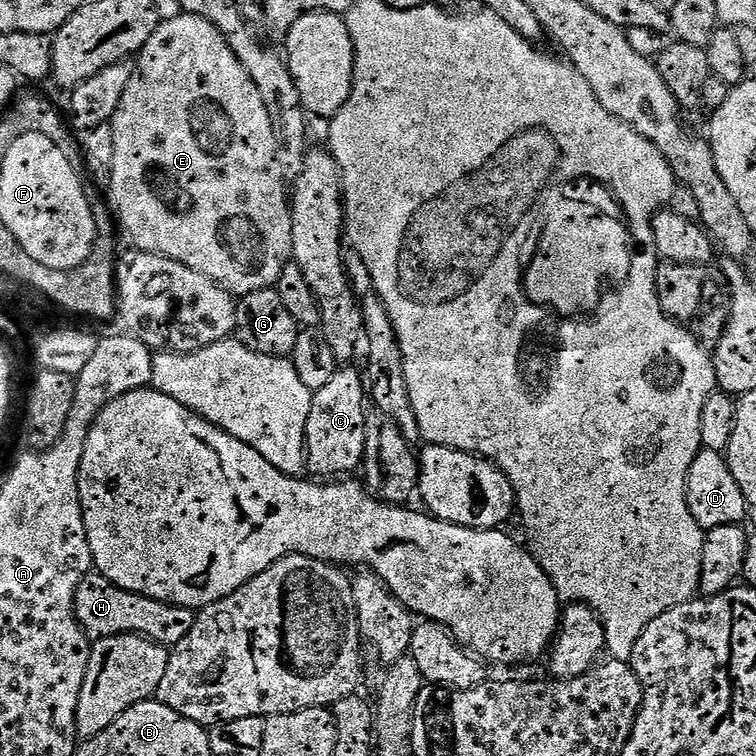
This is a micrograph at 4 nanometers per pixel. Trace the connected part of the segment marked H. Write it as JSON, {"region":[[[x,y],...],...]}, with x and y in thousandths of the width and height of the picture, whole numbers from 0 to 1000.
{"region":[[[131,759],[111,763],[101,787],[101,816],[118,848],[134,847],[136,841],[190,841],[205,852],[226,860],[233,856],[257,828],[261,811],[253,804],[221,799],[188,786],[177,786]]]}

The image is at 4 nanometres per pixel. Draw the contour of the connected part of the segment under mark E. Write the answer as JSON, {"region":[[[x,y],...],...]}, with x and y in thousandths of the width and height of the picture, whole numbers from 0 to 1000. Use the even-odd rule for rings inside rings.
{"region":[[[247,19],[213,26],[177,83],[180,97],[177,103],[172,103],[172,114],[167,114],[167,124],[161,124],[161,135],[156,135],[156,146],[147,161],[151,172],[151,225],[148,238],[140,245],[140,265],[156,292],[157,306],[169,311],[180,333],[197,333],[241,347],[241,352],[251,352],[251,357],[278,368],[288,380],[307,388],[308,393],[316,394],[336,384],[364,378],[373,357],[386,344],[386,271],[382,245],[376,245],[378,224],[370,210],[370,189],[365,185],[352,135],[347,135],[347,124],[341,124],[341,114],[336,114],[336,103],[325,87],[315,82],[288,34],[266,21]]]}

